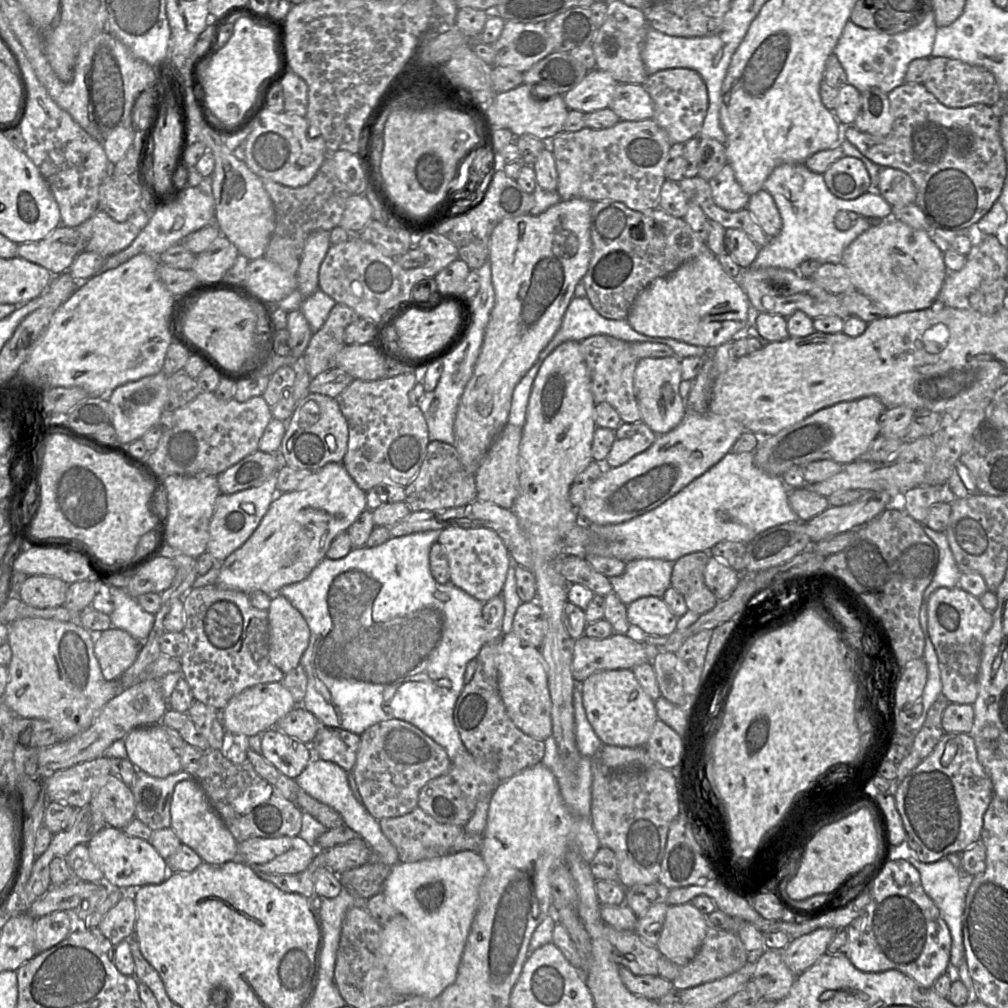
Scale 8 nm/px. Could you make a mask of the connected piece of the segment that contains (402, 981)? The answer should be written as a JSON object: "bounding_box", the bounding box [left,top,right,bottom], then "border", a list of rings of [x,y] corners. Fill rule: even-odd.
{"bounding_box":[380,850,486,999],"border":[[[473,850],[416,862],[399,861],[391,867],[381,893],[398,914],[383,925],[380,953],[390,984],[404,997],[435,999],[456,980],[486,872],[481,854]],[[434,884],[442,887],[442,899],[437,908],[428,909],[425,891]]]}

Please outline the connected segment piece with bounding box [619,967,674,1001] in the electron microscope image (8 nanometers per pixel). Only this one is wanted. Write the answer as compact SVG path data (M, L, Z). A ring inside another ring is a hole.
M625 967L619 968L620 978L625 987L634 995L658 1001L674 987L672 982L658 976L637 976Z

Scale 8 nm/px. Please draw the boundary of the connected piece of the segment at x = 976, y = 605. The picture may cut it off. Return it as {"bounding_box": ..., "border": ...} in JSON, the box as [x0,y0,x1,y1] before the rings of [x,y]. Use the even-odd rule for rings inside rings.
{"bounding_box":[927,586,993,705],"border":[[[959,586],[940,587],[928,600],[927,618],[929,635],[938,656],[943,697],[949,703],[973,705],[978,696],[982,646],[992,627],[993,613],[982,606],[979,598]]]}

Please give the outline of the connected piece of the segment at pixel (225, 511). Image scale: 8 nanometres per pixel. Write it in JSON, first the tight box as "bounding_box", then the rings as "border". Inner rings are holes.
{"bounding_box":[207,473,285,563],"border":[[[272,473],[268,477],[268,479],[258,487],[248,488],[248,489],[233,493],[233,494],[220,494],[217,497],[216,502],[215,502],[215,509],[214,509],[214,512],[213,512],[213,515],[212,515],[212,518],[211,518],[211,521],[210,521],[210,525],[209,525],[209,541],[208,541],[208,544],[207,544],[207,551],[212,555],[212,557],[215,559],[215,561],[217,563],[223,562],[232,552],[234,552],[236,549],[241,547],[248,540],[248,538],[252,535],[252,533],[259,526],[263,516],[268,511],[268,508],[269,508],[272,500],[276,497],[276,494],[277,493],[285,493],[285,492],[277,491],[276,483],[277,483],[277,473]]]}

